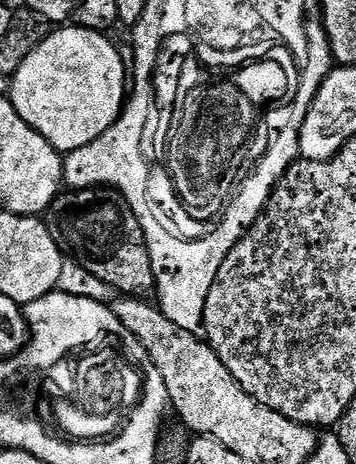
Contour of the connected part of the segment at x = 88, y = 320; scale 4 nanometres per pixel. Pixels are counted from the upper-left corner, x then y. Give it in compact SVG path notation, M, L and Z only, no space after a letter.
M57 289L49 291L44 297L25 304L24 314L28 328L28 345L42 363L50 363L66 351L66 347L78 347L86 340L94 339L105 328L122 327L122 320L109 306L102 304L101 298L72 297Z

